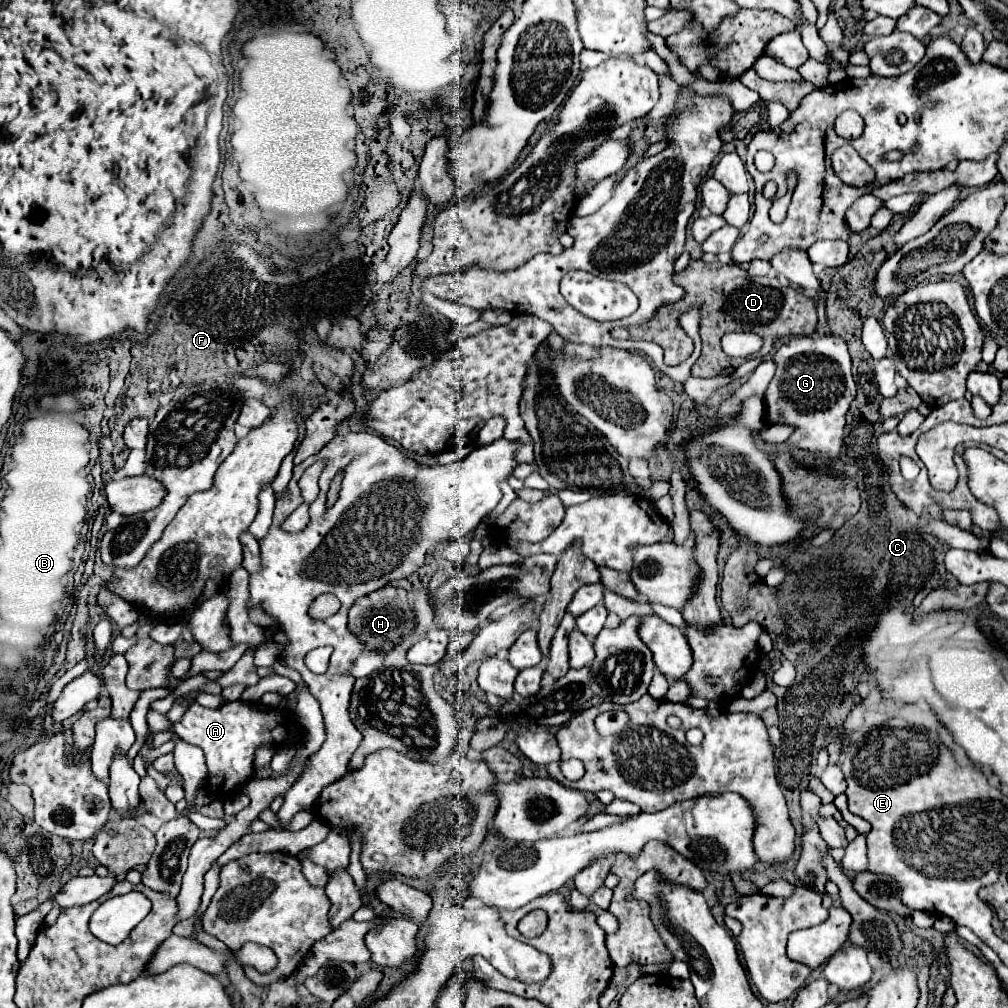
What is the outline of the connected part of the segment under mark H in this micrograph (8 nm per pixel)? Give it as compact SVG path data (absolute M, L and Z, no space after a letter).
M386 585L384 589L378 589L374 593L360 597L348 611L348 625L350 625L348 627L350 633L358 641L362 641L366 645L366 649L378 651L378 653L390 653L396 645L402 643L402 639L406 635L410 635L410 631L416 625L414 623L414 611L410 607L406 589Z

